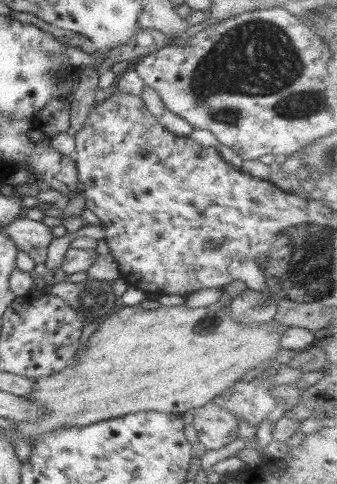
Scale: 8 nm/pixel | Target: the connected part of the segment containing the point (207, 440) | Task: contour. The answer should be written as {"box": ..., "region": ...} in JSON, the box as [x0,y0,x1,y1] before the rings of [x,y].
{"box":[192,400,238,451],"region":[[[213,400],[196,408],[192,417],[193,430],[205,451],[216,451],[238,438],[238,420],[229,411],[219,409]]]}

